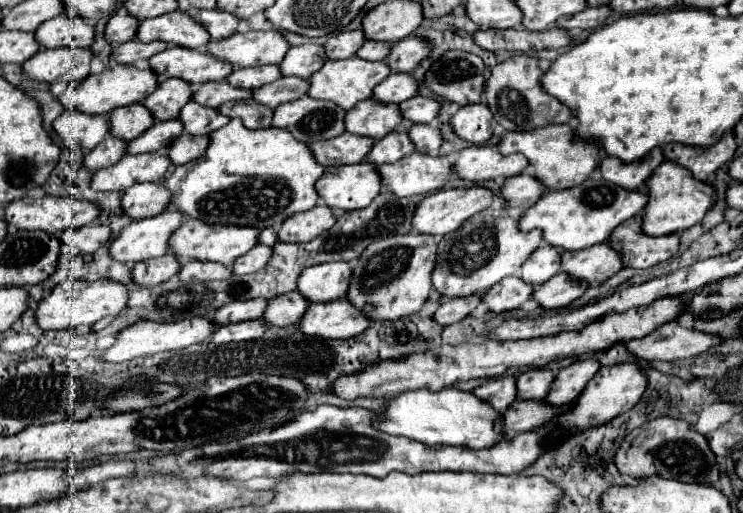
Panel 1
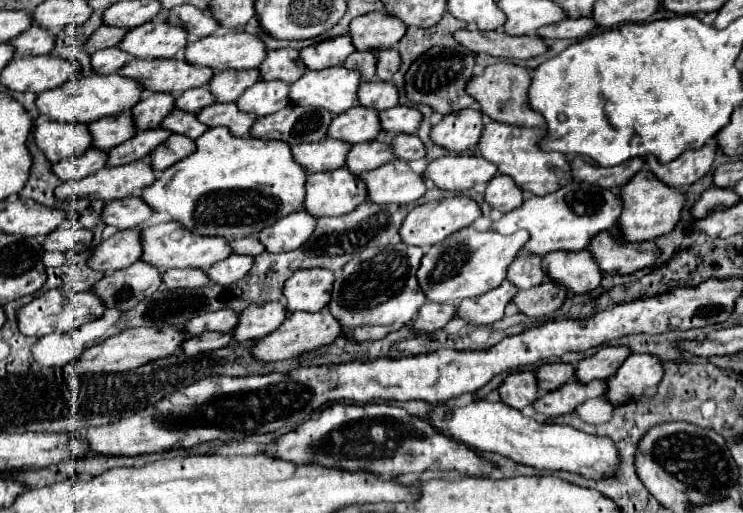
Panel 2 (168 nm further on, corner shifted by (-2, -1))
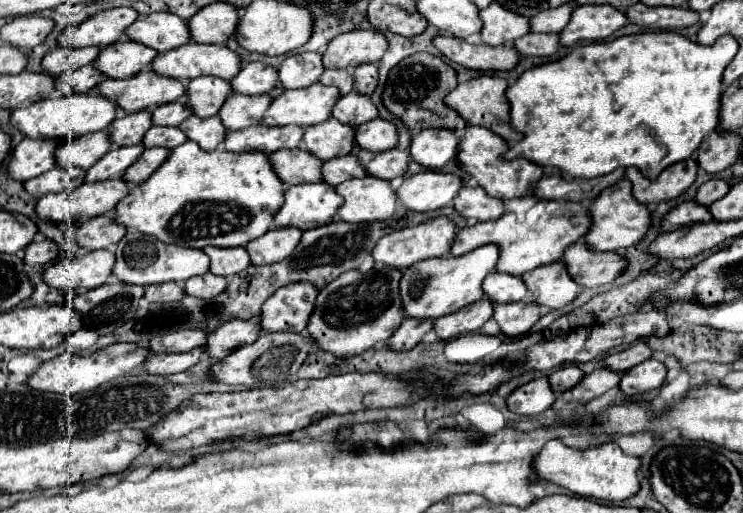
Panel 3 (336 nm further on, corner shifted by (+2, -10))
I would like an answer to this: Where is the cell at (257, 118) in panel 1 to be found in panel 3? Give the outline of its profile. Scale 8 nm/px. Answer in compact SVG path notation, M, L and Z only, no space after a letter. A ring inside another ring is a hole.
M190 115L182 125L182 131L188 135L190 141L196 141L204 151L214 151L224 143L226 127L220 123L220 117L202 119L198 115Z

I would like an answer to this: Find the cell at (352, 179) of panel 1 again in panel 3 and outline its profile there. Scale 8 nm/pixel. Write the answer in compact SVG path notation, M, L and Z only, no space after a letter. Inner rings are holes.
M304 183L288 187L284 207L276 215L278 227L312 229L332 223L344 199L328 183Z

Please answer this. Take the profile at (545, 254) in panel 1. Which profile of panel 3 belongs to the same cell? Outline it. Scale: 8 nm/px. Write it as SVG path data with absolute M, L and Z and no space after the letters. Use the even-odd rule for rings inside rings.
M490 273L484 279L484 291L490 295L496 303L512 303L526 297L528 289L522 281L522 277L508 275L508 273Z

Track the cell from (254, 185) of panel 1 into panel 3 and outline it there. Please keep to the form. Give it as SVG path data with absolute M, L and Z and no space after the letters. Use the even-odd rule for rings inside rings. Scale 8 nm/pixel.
M188 141L176 149L172 149L170 157L166 159L166 163L152 173L150 179L146 179L144 183L132 187L132 195L128 195L128 199L122 199L122 203L118 203L116 207L116 223L124 225L124 227L132 227L132 229L138 229L138 231L144 231L148 235L156 235L160 241L164 243L174 243L174 245L182 245L182 247L194 247L194 249L204 249L208 245L214 245L214 247L244 247L248 241L264 235L270 227L276 227L274 223L274 215L280 211L280 207L284 205L284 183L282 179L276 175L276 171L272 169L272 163L268 159L266 153L260 153L260 151L252 151L252 153L232 153L232 151L222 151L222 149L216 149L216 151L204 151L198 147L198 143L194 141Z

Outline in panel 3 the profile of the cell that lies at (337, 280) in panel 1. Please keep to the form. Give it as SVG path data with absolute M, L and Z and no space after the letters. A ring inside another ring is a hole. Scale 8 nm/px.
M290 283L280 287L262 307L260 325L264 331L302 333L312 315L318 289L312 283Z

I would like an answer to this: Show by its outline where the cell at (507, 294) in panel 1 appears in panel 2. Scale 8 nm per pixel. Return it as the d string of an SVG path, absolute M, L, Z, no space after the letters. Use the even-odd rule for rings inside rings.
M504 280L496 290L460 302L456 308L456 316L472 324L492 324L504 316L504 306L512 300L516 292L516 286Z

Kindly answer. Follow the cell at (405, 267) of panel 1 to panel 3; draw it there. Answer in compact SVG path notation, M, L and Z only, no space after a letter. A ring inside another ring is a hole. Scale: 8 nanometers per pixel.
M378 267L372 273L360 273L358 269L342 273L320 291L306 331L316 339L320 349L336 357L360 355L378 343L386 343L406 319L400 279L402 271L394 267Z

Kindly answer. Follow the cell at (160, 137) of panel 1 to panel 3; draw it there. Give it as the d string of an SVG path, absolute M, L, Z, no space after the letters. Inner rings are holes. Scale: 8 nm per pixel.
M130 145L130 147L118 147L108 151L94 167L88 169L88 183L92 181L104 181L114 179L116 175L122 175L144 151L144 145Z

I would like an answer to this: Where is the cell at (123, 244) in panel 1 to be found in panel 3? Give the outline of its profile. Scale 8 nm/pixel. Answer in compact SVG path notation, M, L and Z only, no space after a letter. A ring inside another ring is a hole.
M108 249L80 251L70 259L62 259L44 271L44 281L68 293L76 289L94 289L104 285L116 263L116 255Z

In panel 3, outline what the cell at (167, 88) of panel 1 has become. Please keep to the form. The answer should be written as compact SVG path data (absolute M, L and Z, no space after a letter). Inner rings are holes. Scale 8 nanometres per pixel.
M138 111L138 113L126 113L124 117L118 117L110 127L110 139L116 147L124 145L136 145L142 141L144 133L152 127L152 113L150 111Z

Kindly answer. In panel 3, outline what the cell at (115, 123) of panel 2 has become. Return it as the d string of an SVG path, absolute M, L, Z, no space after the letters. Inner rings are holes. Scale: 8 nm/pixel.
M98 131L98 133L88 133L82 135L80 139L72 139L66 145L60 145L56 151L58 165L72 169L72 167L82 167L90 169L96 161L100 161L108 151L110 151L110 135L108 131Z

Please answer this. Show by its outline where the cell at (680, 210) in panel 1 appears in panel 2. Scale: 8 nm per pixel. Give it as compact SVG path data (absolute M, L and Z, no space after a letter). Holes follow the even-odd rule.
M646 166L638 174L634 174L624 186L620 186L618 194L624 210L616 222L616 228L620 230L620 234L624 234L628 242L648 242L672 232L684 206L684 190L670 188L658 178L652 178Z

